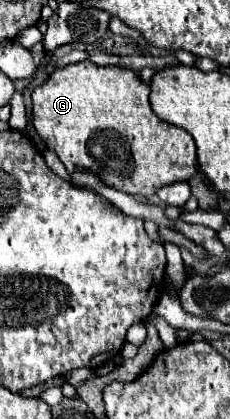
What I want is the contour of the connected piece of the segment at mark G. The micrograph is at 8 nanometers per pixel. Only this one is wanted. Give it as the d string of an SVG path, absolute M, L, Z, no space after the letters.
M75 62L55 70L49 80L33 92L33 126L49 150L57 152L67 172L85 170L97 174L119 192L153 196L161 186L189 180L197 170L197 150L189 132L159 120L149 106L149 84L141 82L135 70L117 66L95 66L93 62Z

